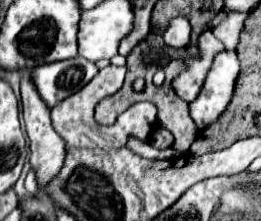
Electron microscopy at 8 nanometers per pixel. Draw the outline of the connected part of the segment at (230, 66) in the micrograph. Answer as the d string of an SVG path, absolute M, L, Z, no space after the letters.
M235 52L217 54L199 98L189 104L191 118L199 132L215 124L219 116L227 110L233 98L233 86L239 71L240 61Z

